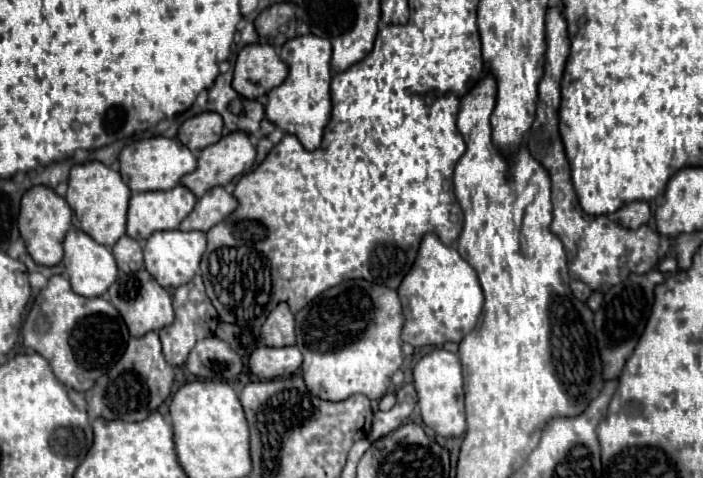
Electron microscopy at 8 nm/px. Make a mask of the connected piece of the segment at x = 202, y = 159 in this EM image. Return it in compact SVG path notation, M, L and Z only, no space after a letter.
M231 132L223 136L217 144L211 144L201 150L201 156L197 160L197 170L193 170L191 174L185 174L181 178L181 184L187 186L197 198L201 198L207 190L215 186L227 186L235 176L241 176L243 172L247 172L255 162L255 154L257 154L255 146L251 144L245 132Z

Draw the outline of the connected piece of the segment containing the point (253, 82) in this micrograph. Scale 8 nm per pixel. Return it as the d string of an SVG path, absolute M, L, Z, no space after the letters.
M267 42L247 44L235 62L233 88L245 98L259 98L279 86L289 74L287 64Z

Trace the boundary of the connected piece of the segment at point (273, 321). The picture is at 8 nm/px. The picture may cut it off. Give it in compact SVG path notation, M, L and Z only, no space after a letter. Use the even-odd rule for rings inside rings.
M281 302L265 320L261 330L261 340L265 346L291 346L295 344L295 318L285 302Z

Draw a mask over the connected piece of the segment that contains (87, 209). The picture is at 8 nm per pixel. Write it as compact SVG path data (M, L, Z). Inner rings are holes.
M97 160L77 164L71 168L69 176L69 190L65 200L73 208L79 228L85 234L91 234L97 242L103 242L103 246L113 246L123 234L127 226L127 206L129 206L131 190L129 186L121 180L121 174Z

